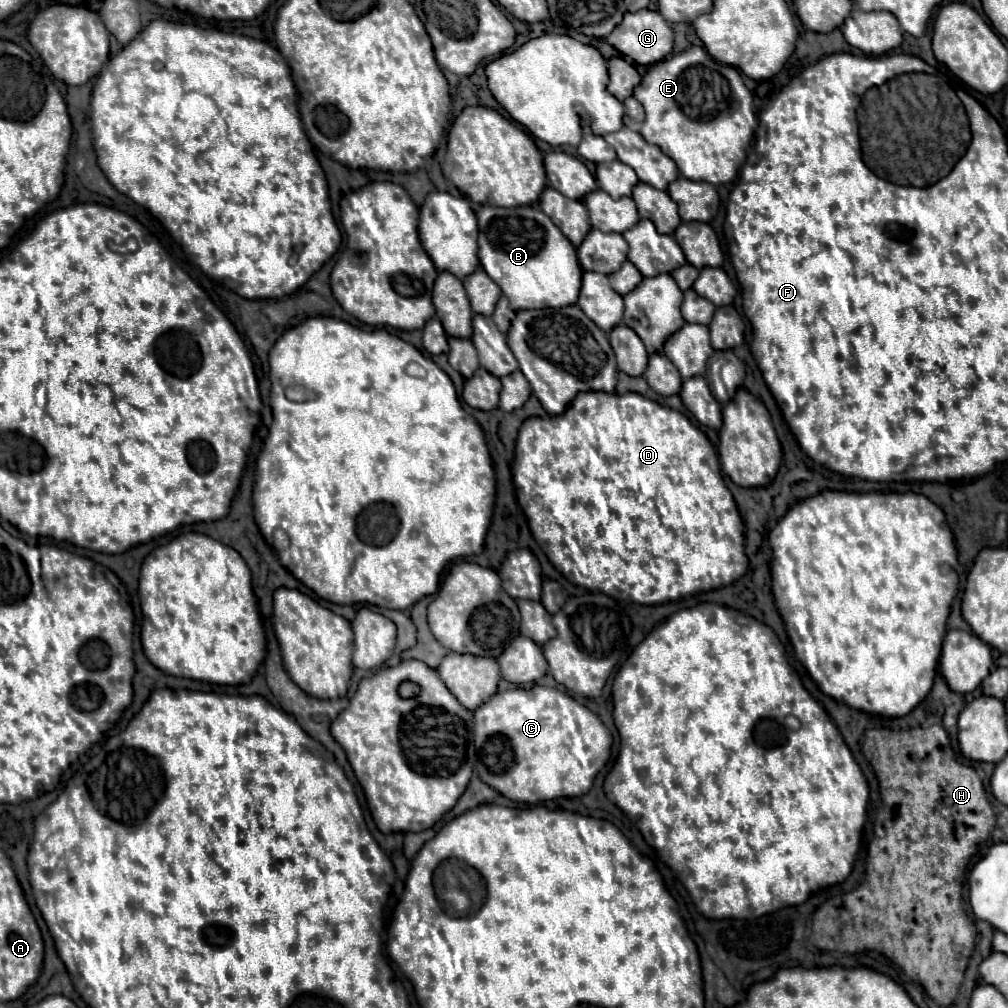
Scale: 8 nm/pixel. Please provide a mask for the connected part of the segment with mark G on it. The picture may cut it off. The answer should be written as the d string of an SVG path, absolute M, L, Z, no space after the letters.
M642 9L624 15L622 23L606 37L624 57L640 65L662 61L674 45L674 31L658 11Z

